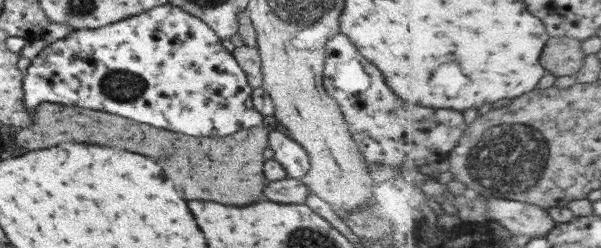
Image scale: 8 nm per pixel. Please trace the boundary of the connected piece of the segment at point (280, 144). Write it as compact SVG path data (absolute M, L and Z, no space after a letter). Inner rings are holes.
M278 130L269 132L268 147L274 150L276 159L290 178L301 179L310 169L309 156L292 137Z

